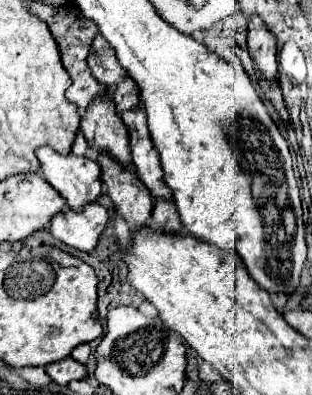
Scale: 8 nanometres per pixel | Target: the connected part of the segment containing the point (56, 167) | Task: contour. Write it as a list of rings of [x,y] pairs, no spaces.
[[[40,146],[36,150],[36,156],[40,160],[40,172],[58,190],[58,194],[68,202],[68,206],[72,210],[82,210],[84,204],[94,202],[102,194],[102,180],[100,180],[98,162],[94,162],[90,158],[84,158],[84,156],[76,156],[72,152],[60,154],[60,152],[52,150],[50,146]]]

